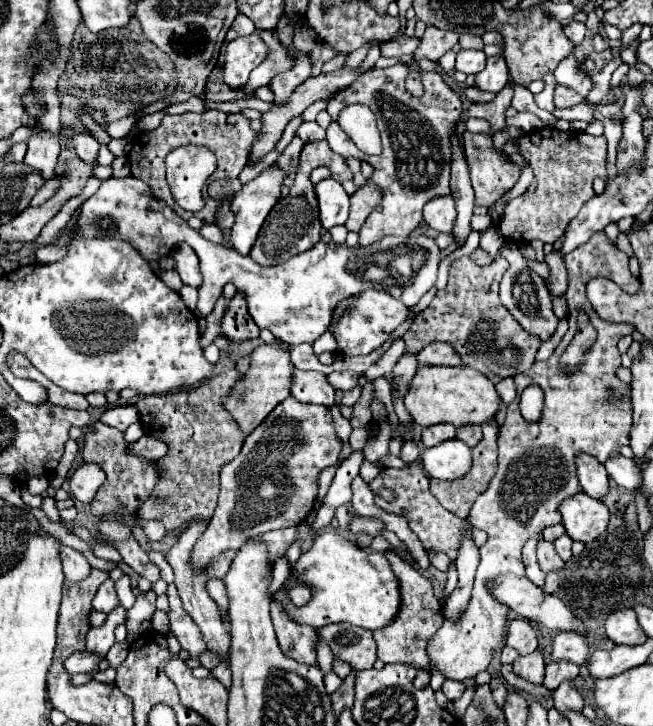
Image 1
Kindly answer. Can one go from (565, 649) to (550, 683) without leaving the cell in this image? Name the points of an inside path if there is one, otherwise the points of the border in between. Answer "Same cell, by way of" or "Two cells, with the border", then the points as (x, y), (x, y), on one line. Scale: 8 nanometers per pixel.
Two cells, with the border (549, 659), (554, 662), (559, 662), (560, 660), (567, 660), (568, 662), (573, 662), (574, 664), (577, 664), (579, 667), (583, 669)

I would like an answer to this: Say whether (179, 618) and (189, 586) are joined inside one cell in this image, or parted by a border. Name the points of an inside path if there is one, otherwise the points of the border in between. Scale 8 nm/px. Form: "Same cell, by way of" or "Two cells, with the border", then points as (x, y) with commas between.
Two cells, with the border (174, 583), (182, 599), (183, 607), (199, 626), (199, 631), (202, 631), (207, 649)

